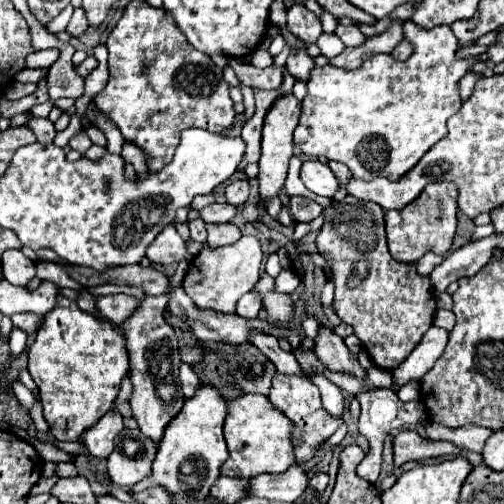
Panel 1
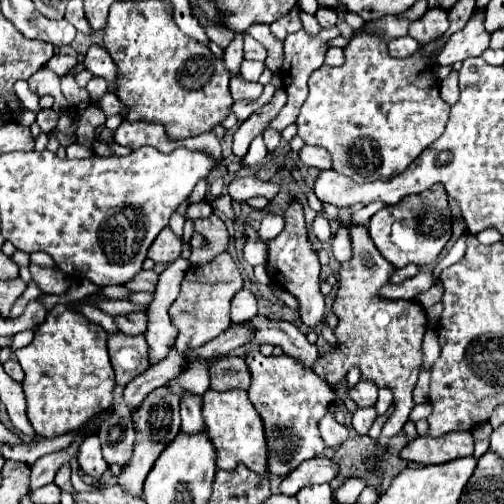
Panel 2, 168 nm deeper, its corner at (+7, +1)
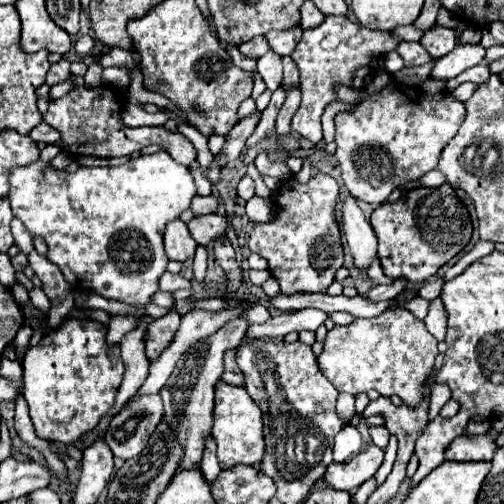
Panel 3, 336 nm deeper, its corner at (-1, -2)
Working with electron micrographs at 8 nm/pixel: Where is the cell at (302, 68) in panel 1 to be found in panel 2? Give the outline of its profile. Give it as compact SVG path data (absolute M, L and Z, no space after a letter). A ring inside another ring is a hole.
M334 26L334 28L322 28L318 34L308 34L304 30L298 30L296 34L290 34L286 40L284 40L284 64L282 64L282 78L284 78L284 90L288 94L288 102L286 106L280 110L280 114L268 124L268 128L274 128L278 132L282 132L286 126L294 124L296 118L298 118L298 112L300 112L300 106L304 104L306 96L308 96L308 78L314 70L318 70L322 64L324 64L324 56L326 56L326 50L330 48L328 42L332 38L340 36L340 30Z

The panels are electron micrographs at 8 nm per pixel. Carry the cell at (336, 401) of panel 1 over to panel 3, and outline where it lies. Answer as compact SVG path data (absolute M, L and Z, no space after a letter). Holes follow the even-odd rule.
M346 425L334 439L334 461L346 461L360 453L362 437L354 425Z

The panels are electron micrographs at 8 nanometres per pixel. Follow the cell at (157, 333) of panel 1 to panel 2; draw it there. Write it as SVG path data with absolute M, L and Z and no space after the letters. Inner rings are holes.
M166 386L158 388L156 392L150 392L148 398L144 400L144 404L140 406L138 412L134 412L134 428L136 428L136 442L134 442L134 454L130 458L130 462L122 468L122 472L116 476L118 486L128 492L134 498L142 496L142 484L148 476L148 472L152 470L154 462L158 460L158 456L162 454L162 450L166 448L166 444L170 444L176 434L180 432L180 408L178 408L178 396L172 396L172 392L166 390Z

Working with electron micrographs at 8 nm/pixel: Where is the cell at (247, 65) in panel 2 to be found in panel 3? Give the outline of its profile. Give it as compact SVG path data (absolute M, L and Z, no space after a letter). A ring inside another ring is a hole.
M266 53L258 59L258 73L266 81L270 91L276 91L280 87L280 75L282 75L282 57L276 53Z

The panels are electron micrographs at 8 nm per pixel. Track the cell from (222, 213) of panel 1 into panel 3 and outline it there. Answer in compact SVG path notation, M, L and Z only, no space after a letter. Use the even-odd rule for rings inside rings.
M196 195L196 197L192 199L190 209L194 211L194 215L196 215L196 217L216 213L216 209L218 209L218 199L216 199L214 195L208 195L208 197L200 197L200 195Z

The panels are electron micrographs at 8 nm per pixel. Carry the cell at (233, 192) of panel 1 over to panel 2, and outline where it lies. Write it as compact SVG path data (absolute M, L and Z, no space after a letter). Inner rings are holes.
M238 176L228 186L228 194L236 202L246 202L252 196L264 196L268 200L274 200L278 192L280 192L278 184L260 180L258 176Z

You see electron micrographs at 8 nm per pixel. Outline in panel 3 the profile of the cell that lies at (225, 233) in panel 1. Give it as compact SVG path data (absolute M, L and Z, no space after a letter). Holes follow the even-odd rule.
M212 213L212 215L204 215L204 217L194 217L188 223L190 235L198 245L208 245L210 241L214 241L216 237L224 235L226 231L226 217Z

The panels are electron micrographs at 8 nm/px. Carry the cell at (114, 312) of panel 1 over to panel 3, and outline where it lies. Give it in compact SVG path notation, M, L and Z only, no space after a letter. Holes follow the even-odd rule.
M168 313L168 315L148 323L146 337L144 337L148 359L156 359L156 355L160 355L162 349L168 347L168 343L174 337L174 331L178 329L178 323L180 323L178 313Z

